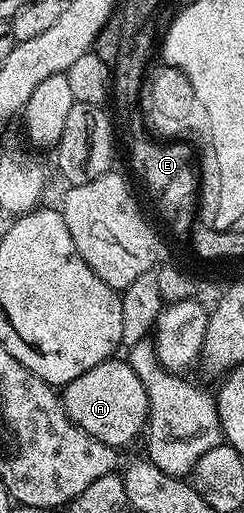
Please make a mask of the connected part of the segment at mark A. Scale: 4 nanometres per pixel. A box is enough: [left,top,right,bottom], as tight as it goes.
[60,359,149,447]

